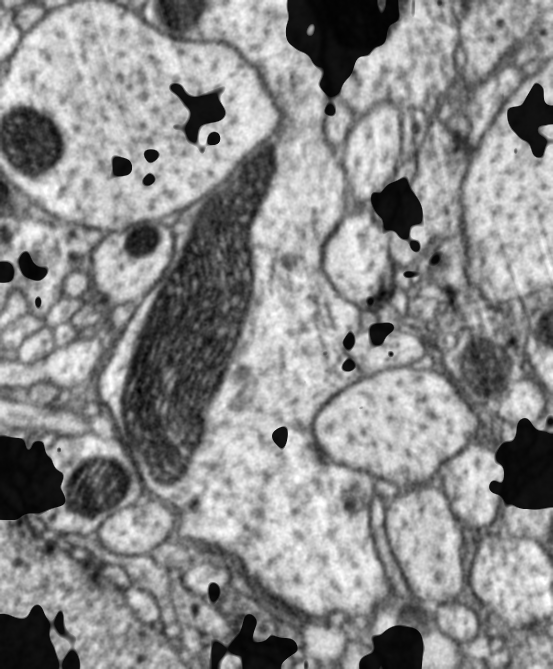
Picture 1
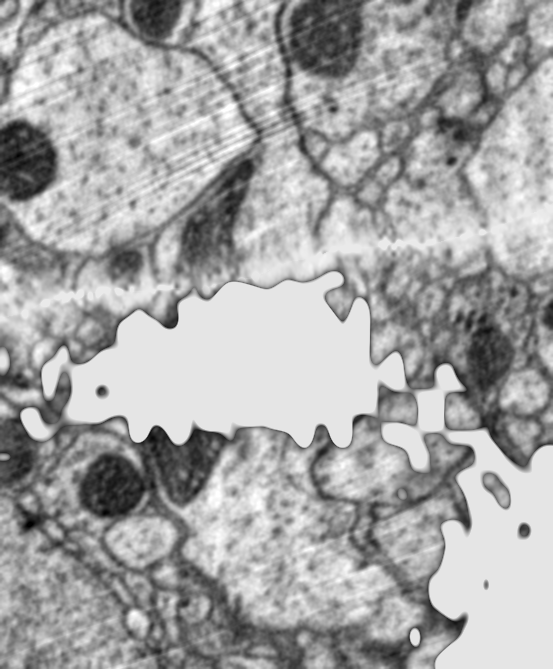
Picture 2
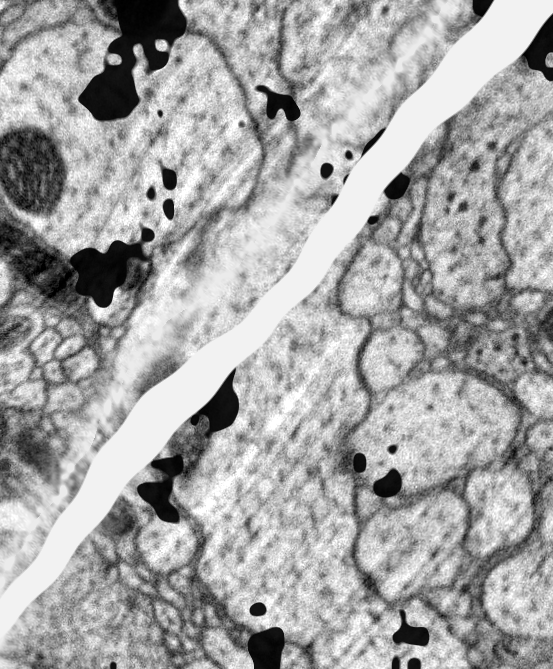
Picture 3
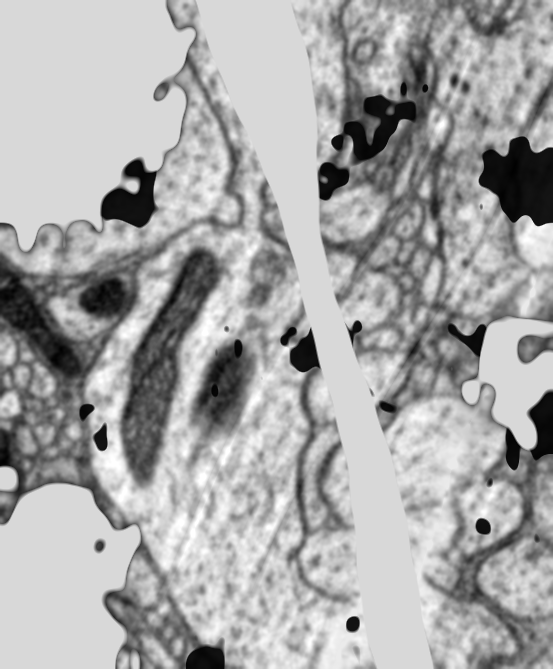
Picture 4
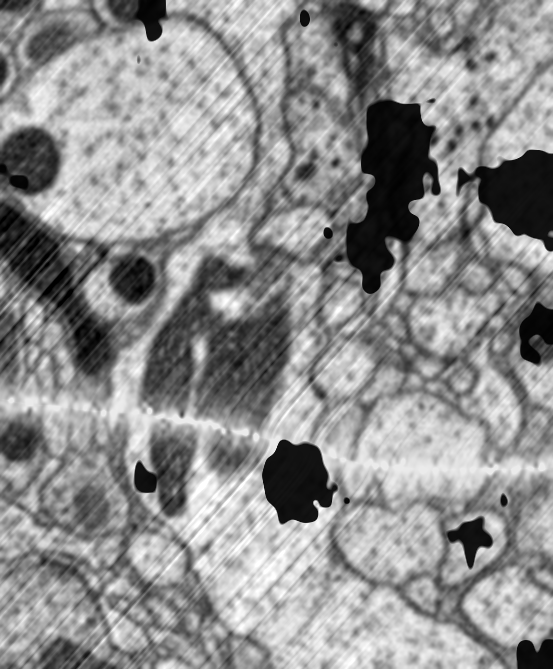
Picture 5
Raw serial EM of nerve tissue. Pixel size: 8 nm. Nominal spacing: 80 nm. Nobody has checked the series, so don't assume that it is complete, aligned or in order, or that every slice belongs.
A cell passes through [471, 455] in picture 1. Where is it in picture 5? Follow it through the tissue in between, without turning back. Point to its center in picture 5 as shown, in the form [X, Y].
[509, 608]

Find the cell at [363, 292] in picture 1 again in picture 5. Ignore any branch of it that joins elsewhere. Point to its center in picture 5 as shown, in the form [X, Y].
[344, 301]

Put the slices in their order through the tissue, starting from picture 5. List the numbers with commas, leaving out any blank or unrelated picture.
5, 4, 3, 2, 1

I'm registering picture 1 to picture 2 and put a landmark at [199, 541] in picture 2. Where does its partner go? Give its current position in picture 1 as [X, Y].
[201, 521]

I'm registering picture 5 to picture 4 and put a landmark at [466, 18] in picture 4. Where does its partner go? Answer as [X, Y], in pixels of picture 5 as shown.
[429, 35]

